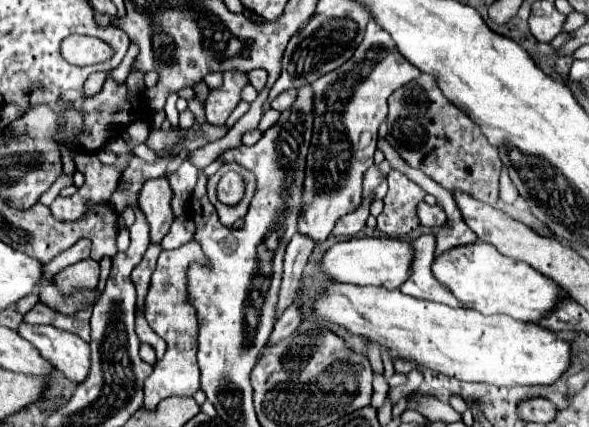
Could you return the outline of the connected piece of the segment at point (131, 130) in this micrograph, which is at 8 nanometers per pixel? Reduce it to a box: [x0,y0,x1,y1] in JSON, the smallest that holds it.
[126,121,149,153]

